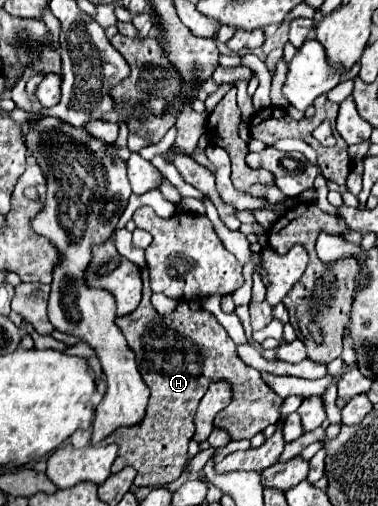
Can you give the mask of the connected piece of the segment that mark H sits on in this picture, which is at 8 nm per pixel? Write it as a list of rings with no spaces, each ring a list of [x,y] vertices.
[[[141,266],[141,278],[141,304],[135,312],[121,316],[115,322],[121,328],[129,348],[135,352],[137,368],[143,376],[143,382],[151,390],[147,416],[141,426],[133,426],[129,430],[119,428],[101,444],[113,442],[119,446],[111,470],[113,474],[123,470],[125,466],[133,466],[137,470],[133,484],[137,488],[155,488],[167,486],[181,476],[185,466],[187,442],[195,434],[195,410],[211,382],[225,380],[233,388],[231,404],[215,418],[215,428],[227,430],[235,440],[253,438],[269,424],[275,424],[283,400],[261,380],[257,370],[241,362],[235,350],[235,342],[229,338],[229,334],[213,314],[209,314],[207,310],[191,310],[187,302],[179,302],[171,314],[161,316],[149,302],[149,280],[145,266]]]

